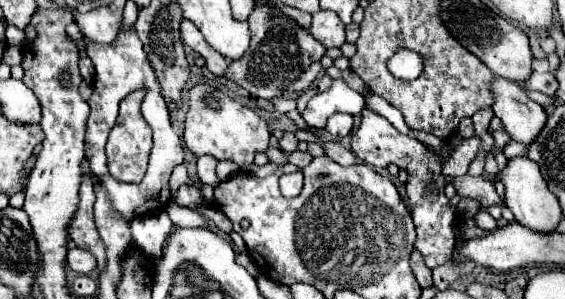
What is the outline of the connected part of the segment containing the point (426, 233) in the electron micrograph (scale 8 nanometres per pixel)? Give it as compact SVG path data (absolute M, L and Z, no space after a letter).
M365 107L361 111L361 125L351 139L351 149L355 151L355 155L361 161L365 161L377 169L385 169L389 163L395 163L409 173L407 197L409 197L409 205L411 205L411 217L417 227L415 247L423 253L429 269L435 269L435 267L443 265L445 261L449 261L453 255L453 249L455 249L453 231L455 231L455 223L457 223L457 209L451 205L451 199L447 199L445 191L443 191L443 187L447 183L447 177L443 175L443 157L439 153L433 153L431 149L427 149L417 139L411 139L411 137L399 133L385 117L371 111L369 107Z

